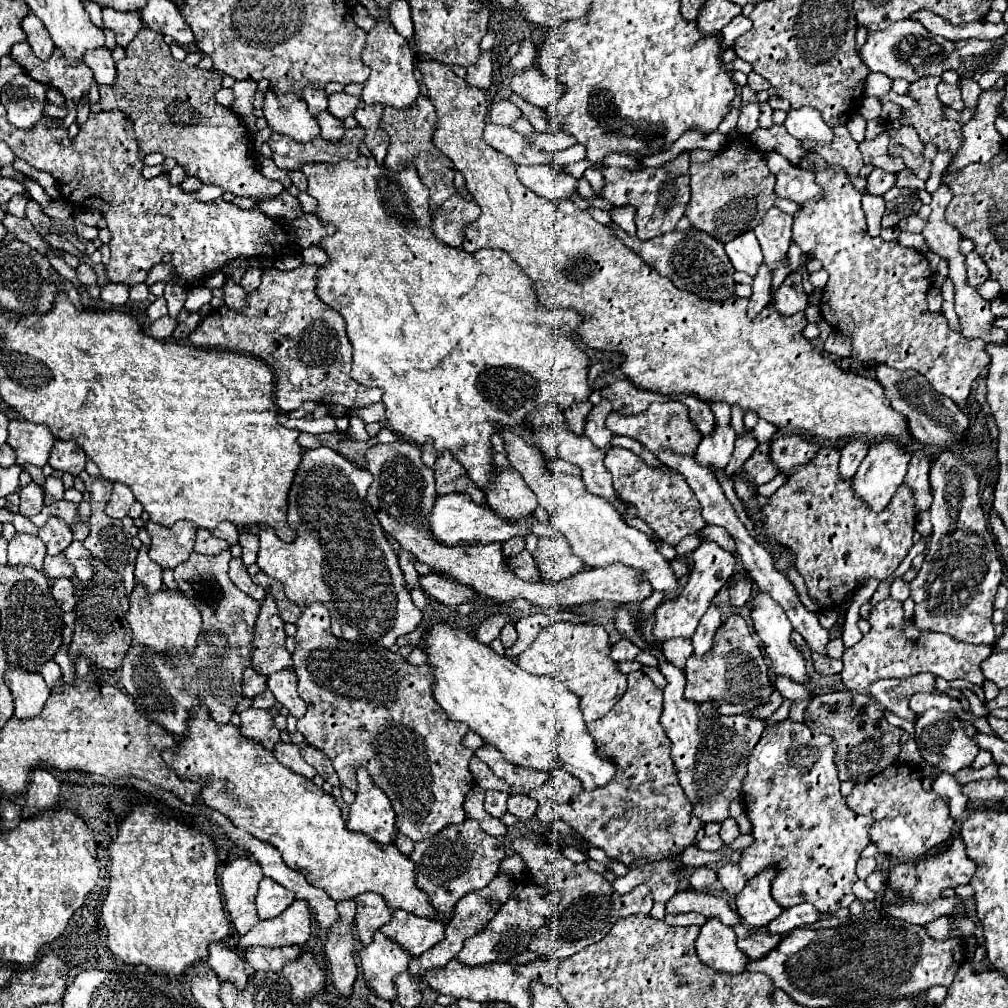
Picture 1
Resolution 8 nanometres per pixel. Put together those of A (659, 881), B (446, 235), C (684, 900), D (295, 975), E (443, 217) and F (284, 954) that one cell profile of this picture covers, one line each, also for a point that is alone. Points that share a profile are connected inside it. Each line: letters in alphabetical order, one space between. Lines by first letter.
A
B E
C
D
F

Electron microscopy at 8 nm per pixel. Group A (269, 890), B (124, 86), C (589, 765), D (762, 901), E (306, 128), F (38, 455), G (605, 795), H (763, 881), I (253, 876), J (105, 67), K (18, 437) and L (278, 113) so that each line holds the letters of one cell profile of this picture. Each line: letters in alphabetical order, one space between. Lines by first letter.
A
B
C
D H
E L
F K
G
I
J

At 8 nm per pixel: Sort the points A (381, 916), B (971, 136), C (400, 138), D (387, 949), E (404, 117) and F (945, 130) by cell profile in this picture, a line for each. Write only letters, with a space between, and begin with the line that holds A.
A
B
C E
D
F

